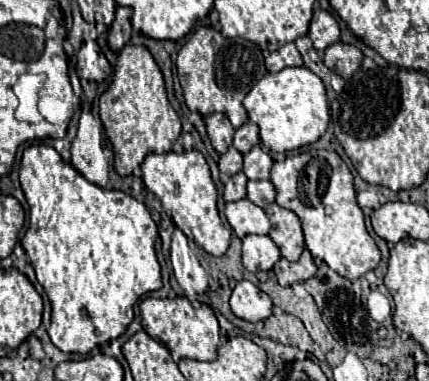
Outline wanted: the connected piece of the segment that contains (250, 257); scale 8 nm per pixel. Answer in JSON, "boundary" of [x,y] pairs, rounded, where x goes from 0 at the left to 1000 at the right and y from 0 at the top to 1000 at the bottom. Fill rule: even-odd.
{"boundary":[[[573,619],[564,646],[564,693],[583,714],[629,709],[653,682],[653,656],[629,619]]]}

